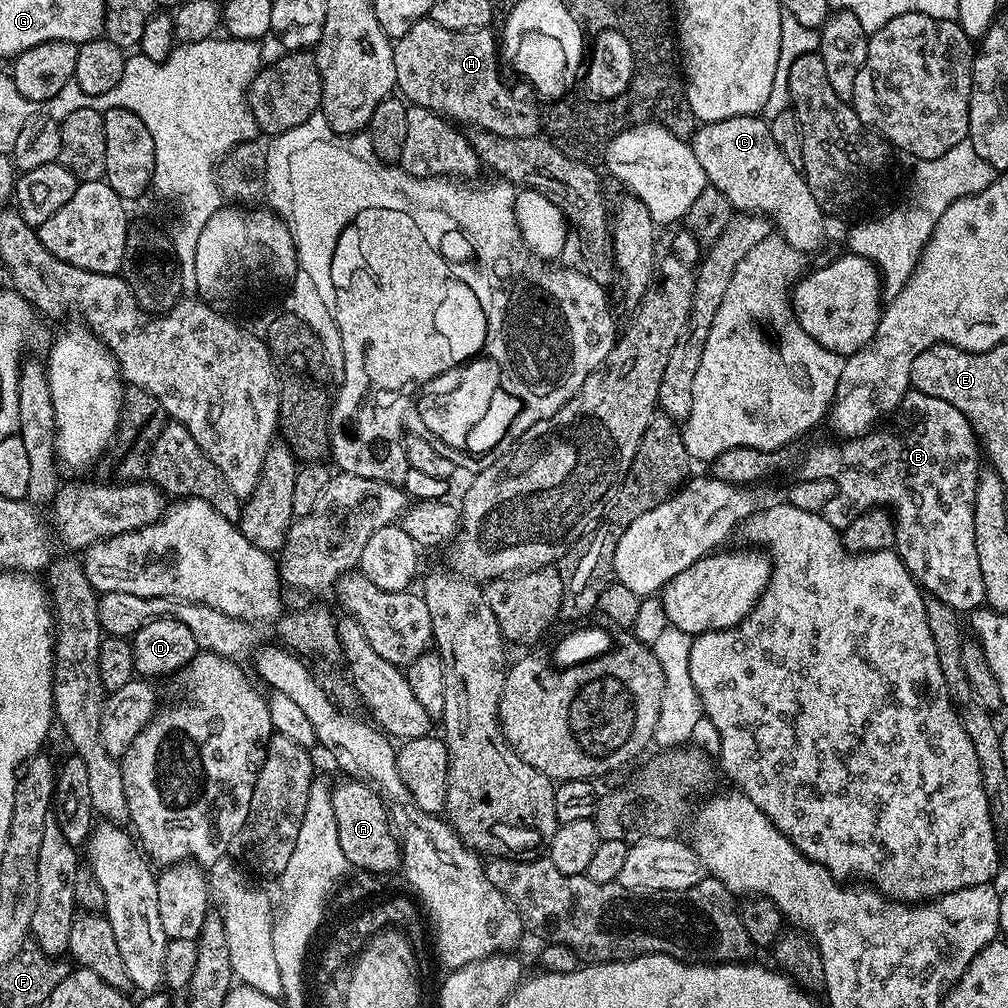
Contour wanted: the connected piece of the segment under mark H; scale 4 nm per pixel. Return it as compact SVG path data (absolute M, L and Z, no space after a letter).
M430 18L414 22L392 46L399 95L409 105L429 108L437 116L460 126L473 124L473 129L506 138L537 135L542 128L537 105L531 99L515 96L500 81L502 60L498 55L497 33L495 36L492 31L491 27L465 32L446 30L446 26L438 26Z

